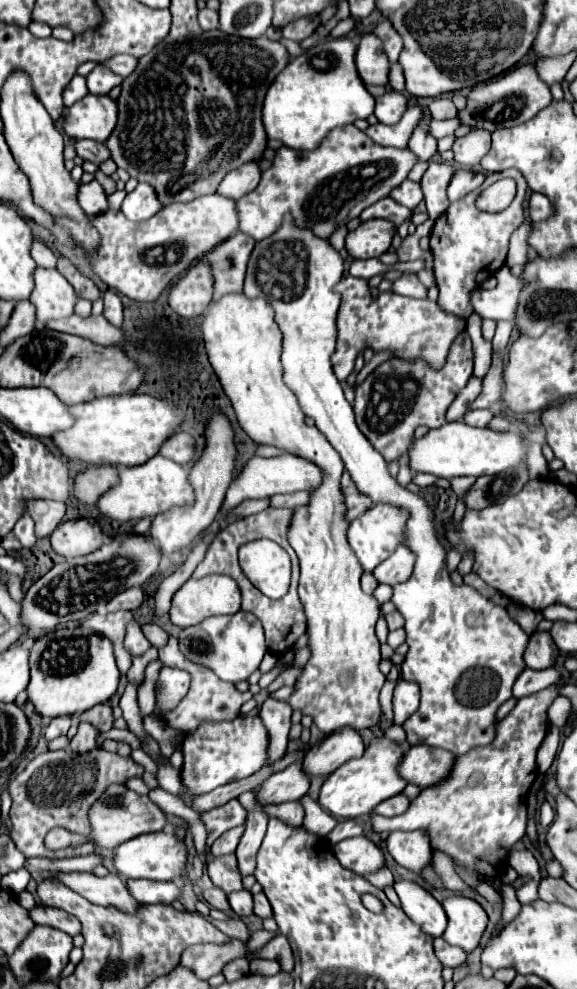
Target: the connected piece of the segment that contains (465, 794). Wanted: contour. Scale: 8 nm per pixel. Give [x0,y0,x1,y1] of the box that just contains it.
[372,686,558,880]

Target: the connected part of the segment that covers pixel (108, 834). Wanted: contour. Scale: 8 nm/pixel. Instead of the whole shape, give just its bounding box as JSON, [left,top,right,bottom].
[88,784,166,850]

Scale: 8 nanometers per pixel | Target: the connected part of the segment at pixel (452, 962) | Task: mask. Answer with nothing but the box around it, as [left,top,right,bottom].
[434,938,466,968]

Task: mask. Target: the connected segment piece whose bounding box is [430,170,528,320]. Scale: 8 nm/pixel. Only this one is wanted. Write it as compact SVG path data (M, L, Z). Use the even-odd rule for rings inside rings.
M504 170L498 174L488 174L488 178L484 180L484 184L478 190L470 192L468 196L464 196L456 204L450 204L450 208L436 220L432 234L430 234L430 250L434 254L436 286L440 290L438 306L444 312L454 314L454 316L464 318L464 320L474 312L472 302L470 302L472 292L476 292L476 288L480 288L480 284L484 280L494 276L504 266L506 256L508 256L510 236L524 222L526 190L528 190L526 180L518 170ZM506 176L514 178L518 184L518 192L516 192L516 198L512 200L512 204L506 210L496 212L496 214L478 210L476 198L480 196L480 192L484 188L488 188L492 182L506 178Z

